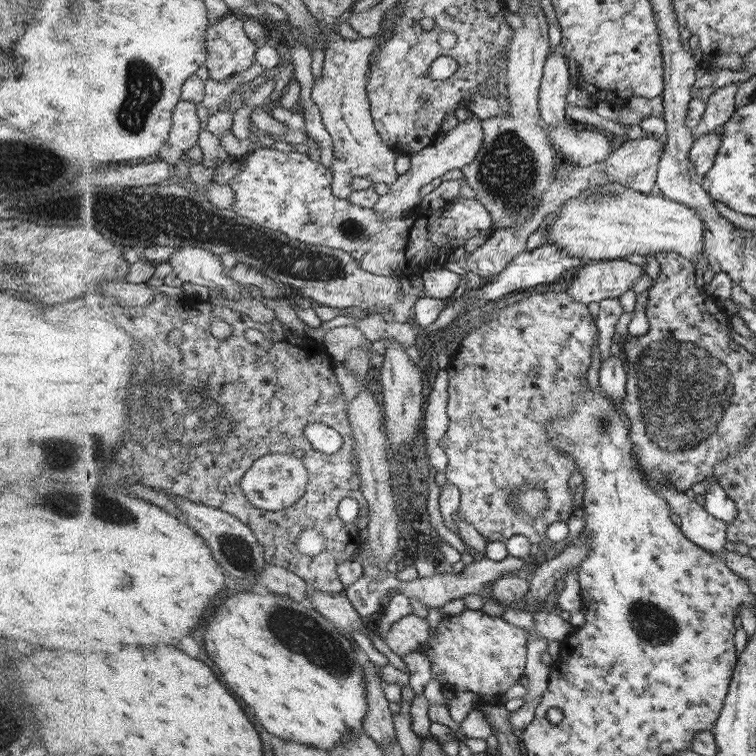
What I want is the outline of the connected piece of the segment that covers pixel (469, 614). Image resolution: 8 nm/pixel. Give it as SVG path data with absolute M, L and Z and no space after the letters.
M464 608L460 613L453 615L452 617L442 618L442 621L439 622L436 630L431 632L432 635L428 636L423 644L420 645L421 652L423 652L430 661L430 666L433 672L433 676L439 676L440 680L442 680L441 686L444 688L448 688L448 690L456 692L473 692L478 698L480 698L479 703L486 703L488 705L499 705L496 704L501 698L501 695L510 690L514 684L518 684L518 680L520 680L520 676L524 674L524 668L526 668L526 632L522 627L513 625L512 623L506 621L502 617L495 617L486 615L482 610L470 610Z

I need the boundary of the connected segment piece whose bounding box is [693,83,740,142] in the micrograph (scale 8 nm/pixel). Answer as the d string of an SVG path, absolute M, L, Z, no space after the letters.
M740 83L727 84L717 88L707 100L707 105L700 122L693 128L693 142L712 129L722 127L735 111L734 96Z

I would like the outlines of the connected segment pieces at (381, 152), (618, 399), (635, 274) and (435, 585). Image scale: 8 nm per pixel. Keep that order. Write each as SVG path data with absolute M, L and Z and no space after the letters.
M397 10L388 11L381 22L381 30L374 37L346 40L337 30L331 27L329 29L323 74L321 79L320 77L317 79L313 98L322 112L324 125L333 140L332 189L341 199L348 199L351 196L351 180L354 177L367 178L374 184L384 182L390 186L398 176L394 169L398 154L382 140L376 130L366 94L371 56L391 36L390 31L395 18L397 18Z
M610 355L606 361L600 364L599 388L607 398L622 407L625 397L625 388L627 383L626 364L622 358L614 358Z
M624 259L612 261L588 262L580 267L565 293L574 302L589 305L608 298L619 299L631 290L636 279L645 274L640 265L628 263Z
M508 555L503 560L494 561L484 557L480 561L473 561L469 565L465 566L465 569L460 573L438 573L432 577L420 578L418 577L412 581L399 581L398 591L402 590L404 594L410 599L418 599L423 606L426 605L430 608L443 607L450 600L455 598L462 598L466 594L481 594L482 588L490 582L494 582L507 574L516 574L521 577L530 577L534 575L534 571L538 569L540 565L534 563L528 557L520 558Z

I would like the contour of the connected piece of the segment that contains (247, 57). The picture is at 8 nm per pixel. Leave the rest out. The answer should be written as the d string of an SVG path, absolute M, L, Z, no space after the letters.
M226 16L208 31L210 77L226 82L234 74L250 70L258 60L258 46L246 32L246 16Z

